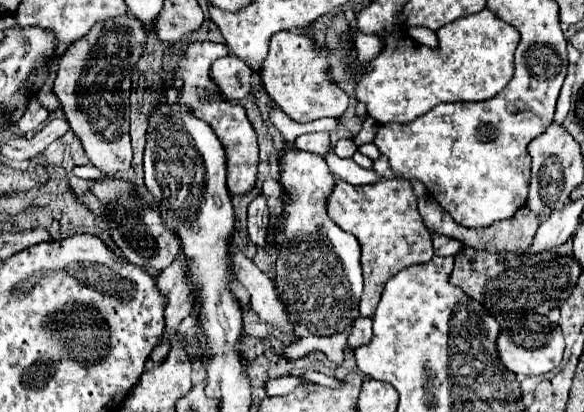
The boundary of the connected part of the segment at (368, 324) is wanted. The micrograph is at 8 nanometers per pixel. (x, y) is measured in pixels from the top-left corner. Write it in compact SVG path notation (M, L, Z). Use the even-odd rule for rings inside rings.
M358 317L352 325L352 331L348 335L348 345L354 349L358 345L364 345L372 339L372 319L370 317Z

